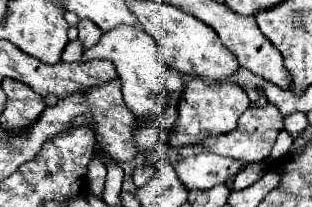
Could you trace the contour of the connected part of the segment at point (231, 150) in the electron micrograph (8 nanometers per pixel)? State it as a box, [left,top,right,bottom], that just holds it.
[191,105,283,161]

